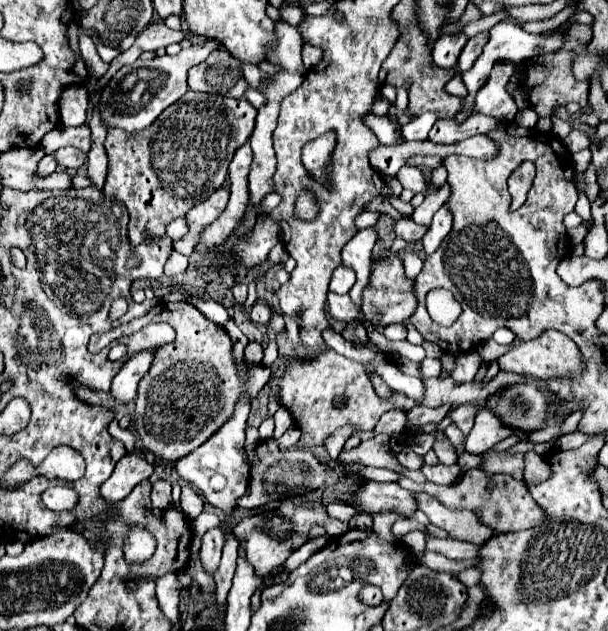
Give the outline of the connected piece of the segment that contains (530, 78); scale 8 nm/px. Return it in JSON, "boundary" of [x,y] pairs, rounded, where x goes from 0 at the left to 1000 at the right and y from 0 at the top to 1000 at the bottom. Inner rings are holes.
{"boundary":[[[969,38],[941,40],[936,46],[936,59],[929,74],[903,90],[883,90],[867,100],[863,125],[860,125],[860,141],[867,144],[870,166],[887,179],[887,185],[906,182],[906,176],[919,166],[933,166],[936,160],[952,163],[956,170],[965,166],[965,151],[969,151],[969,132],[965,128],[949,128],[942,119],[942,81],[951,73],[964,71],[974,63],[974,41]]]}

